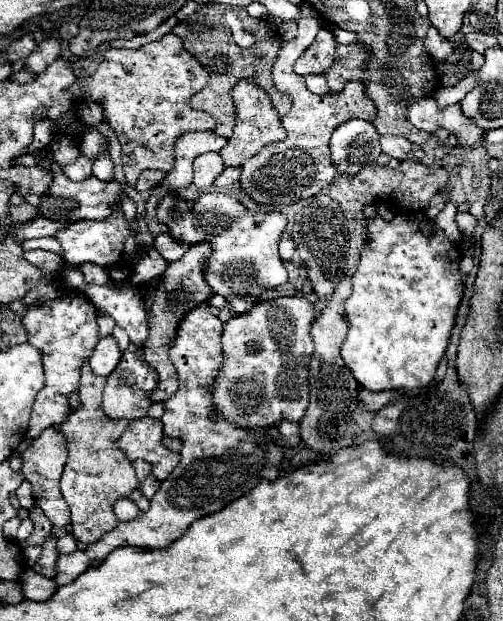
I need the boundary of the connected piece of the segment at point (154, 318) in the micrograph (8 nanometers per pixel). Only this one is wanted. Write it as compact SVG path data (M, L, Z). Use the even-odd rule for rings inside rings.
M201 242L201 244L195 244L189 248L189 252L177 260L177 262L171 262L169 268L165 270L163 278L161 278L161 284L159 284L159 292L155 296L155 302L151 306L151 318L149 318L149 338L145 340L143 344L143 354L147 358L147 362L157 370L159 374L159 384L157 384L157 390L153 394L153 402L161 402L161 400L169 400L177 390L179 390L179 378L177 378L177 372L169 360L169 344L171 344L171 338L175 334L175 326L179 322L179 318L189 310L189 308L195 308L199 306L199 302L205 302L213 290L211 286L207 284L205 280L205 268L207 266L207 260L211 258L211 246L207 242Z

